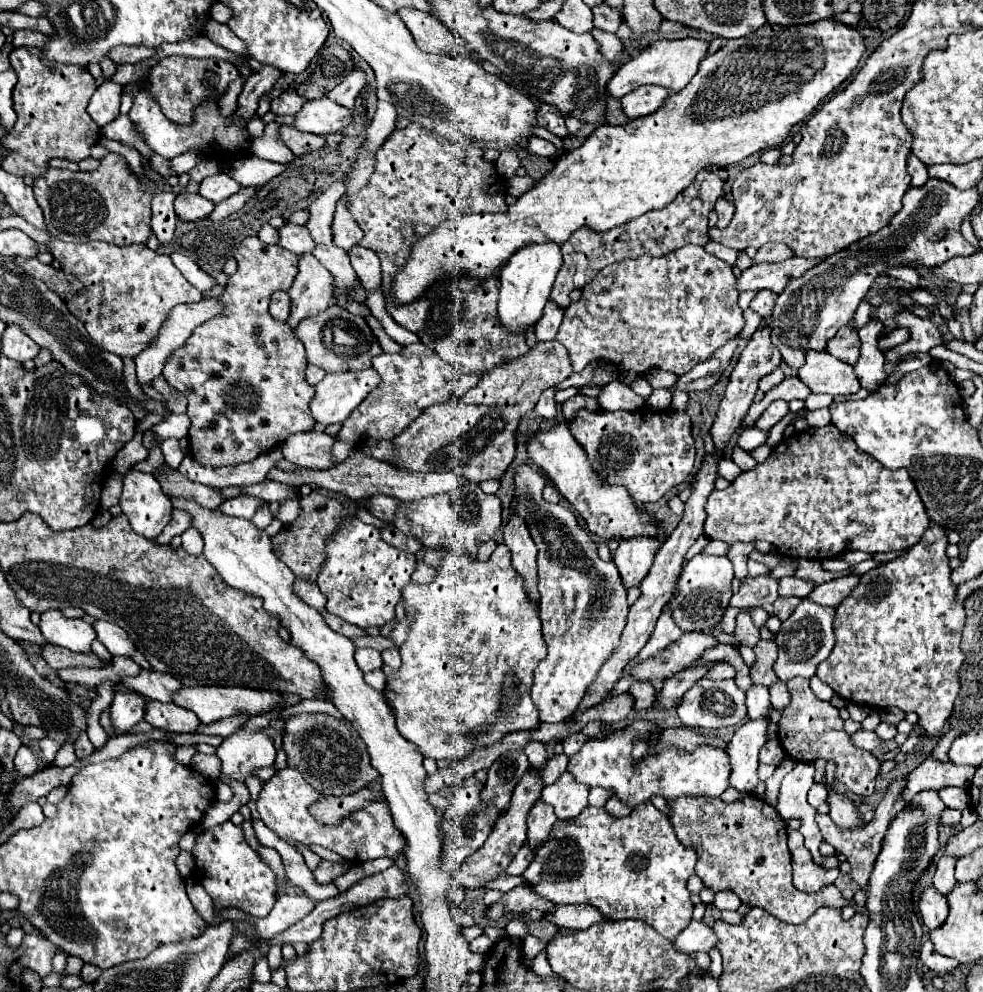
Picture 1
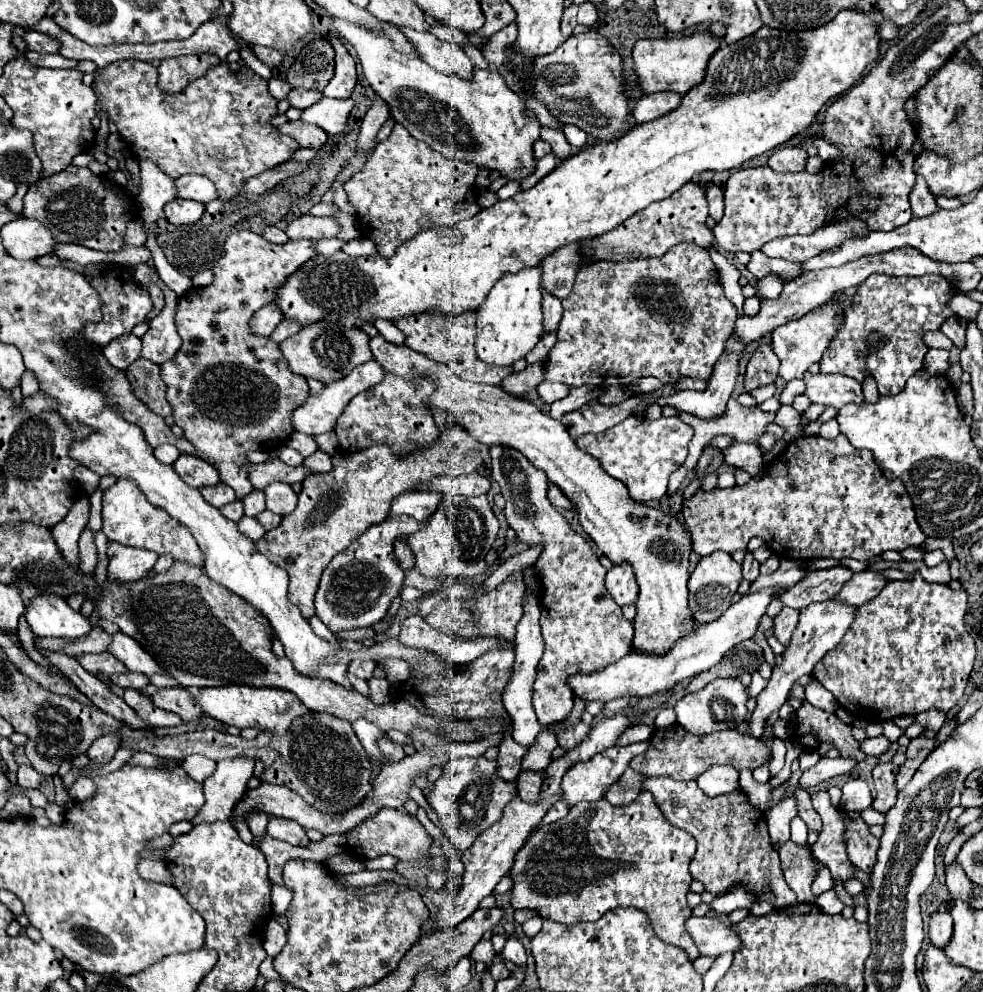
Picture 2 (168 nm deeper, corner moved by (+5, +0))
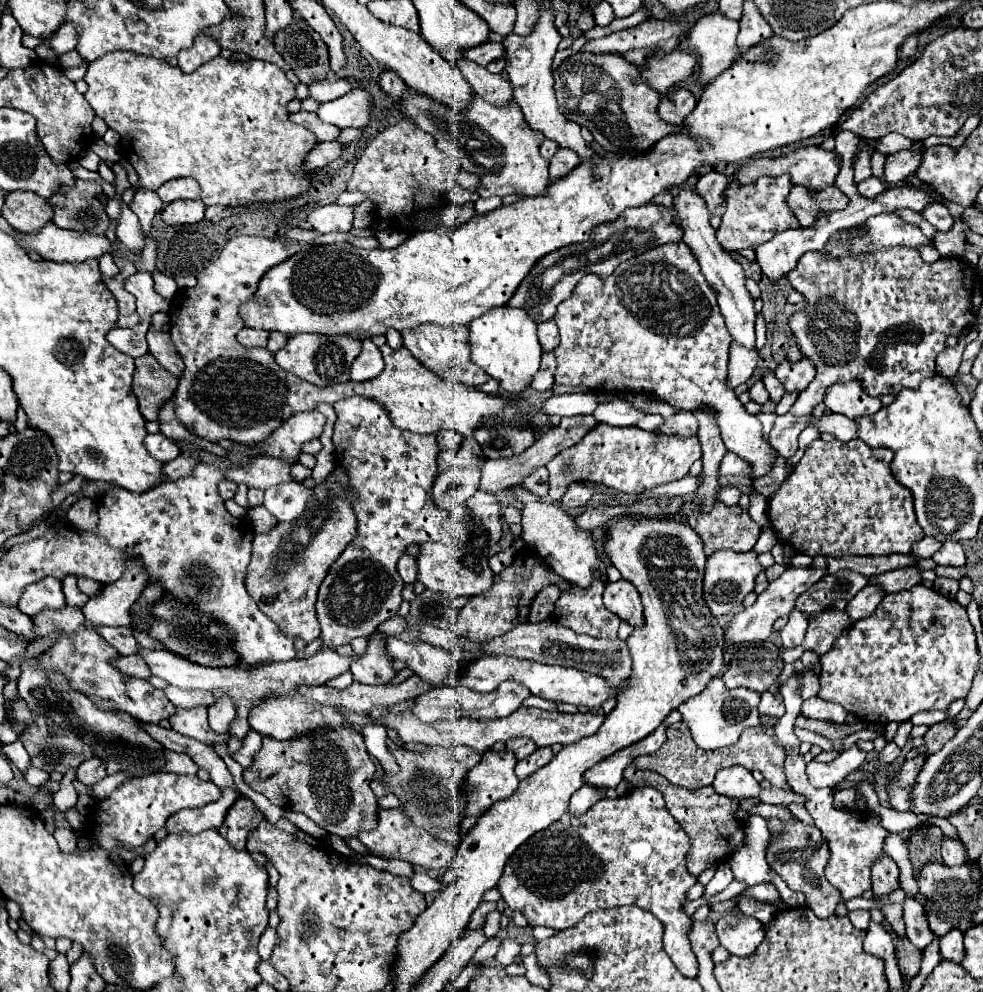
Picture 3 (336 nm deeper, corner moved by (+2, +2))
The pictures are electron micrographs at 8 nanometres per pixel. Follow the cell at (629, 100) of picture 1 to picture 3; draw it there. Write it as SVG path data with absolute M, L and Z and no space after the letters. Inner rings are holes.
M677 88L675 92L669 92L667 96L661 96L657 112L665 122L681 126L683 118L693 112L695 104L697 104L697 100L689 90Z

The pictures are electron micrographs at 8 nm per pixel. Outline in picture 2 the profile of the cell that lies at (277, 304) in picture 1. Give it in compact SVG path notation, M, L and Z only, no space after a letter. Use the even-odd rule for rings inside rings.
M268 304L266 308L260 308L260 310L250 318L248 324L250 324L250 332L252 332L252 334L268 338L280 322L282 322L280 310L276 310L274 304Z

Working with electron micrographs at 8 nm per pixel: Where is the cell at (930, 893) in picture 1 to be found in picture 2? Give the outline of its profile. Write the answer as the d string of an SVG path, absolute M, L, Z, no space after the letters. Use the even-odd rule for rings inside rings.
M934 912L932 914L930 926L928 926L928 936L936 948L946 948L946 944L952 938L952 930L954 930L954 922L948 912L944 912L944 914Z

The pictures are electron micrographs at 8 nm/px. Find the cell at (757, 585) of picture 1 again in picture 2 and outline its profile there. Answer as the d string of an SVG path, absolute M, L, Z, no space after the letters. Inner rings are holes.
M782 558L780 560L780 568L768 576L758 576L756 582L752 582L750 592L754 590L762 590L768 586L784 586L784 588L792 588L796 582L800 582L806 576L806 564L808 562L798 562L798 560L790 560L790 558Z

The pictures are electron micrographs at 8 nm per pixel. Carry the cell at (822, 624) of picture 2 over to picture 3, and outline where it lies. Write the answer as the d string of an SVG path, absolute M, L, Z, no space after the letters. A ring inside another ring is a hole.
M865 586L863 590L859 590L857 596L847 602L847 608L845 608L851 624L855 624L861 618L871 616L883 596L885 592L879 586Z

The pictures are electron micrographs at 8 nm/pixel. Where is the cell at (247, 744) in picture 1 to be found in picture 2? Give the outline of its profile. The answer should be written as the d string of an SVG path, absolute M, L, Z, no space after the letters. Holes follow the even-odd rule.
M244 758L220 760L214 774L204 780L206 802L190 820L198 822L224 822L230 820L232 808L242 800L246 782L254 774L254 762Z

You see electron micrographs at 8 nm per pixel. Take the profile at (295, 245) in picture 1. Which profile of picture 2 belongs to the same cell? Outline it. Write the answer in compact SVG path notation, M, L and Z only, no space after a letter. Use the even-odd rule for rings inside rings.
M300 216L294 222L288 224L286 234L290 236L290 240L300 240L300 238L334 238L336 234L340 234L340 224L336 222L336 218L330 216Z

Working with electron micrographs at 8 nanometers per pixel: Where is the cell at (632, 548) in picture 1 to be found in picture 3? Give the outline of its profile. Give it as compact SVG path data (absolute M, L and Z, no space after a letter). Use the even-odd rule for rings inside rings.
M617 580L617 582L607 582L605 584L605 594L603 594L603 604L615 612L621 620L629 622L631 626L643 626L643 608L639 600L639 592L635 592L635 586L627 580Z

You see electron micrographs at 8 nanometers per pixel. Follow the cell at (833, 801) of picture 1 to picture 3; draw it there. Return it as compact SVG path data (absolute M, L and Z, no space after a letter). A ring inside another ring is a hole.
M889 854L879 856L879 860L871 864L871 888L875 898L899 888L899 866Z

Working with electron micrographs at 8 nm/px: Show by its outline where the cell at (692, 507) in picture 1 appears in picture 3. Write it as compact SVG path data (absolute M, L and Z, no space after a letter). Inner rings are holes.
M765 370L765 374L763 374L763 378L761 378L761 382L765 384L765 388L767 388L767 392L771 394L771 400L775 400L775 402L779 402L779 400L781 400L781 396L783 396L783 392L785 392L785 388L783 388L783 384L779 384L779 380L777 380L777 376L773 374L773 370Z

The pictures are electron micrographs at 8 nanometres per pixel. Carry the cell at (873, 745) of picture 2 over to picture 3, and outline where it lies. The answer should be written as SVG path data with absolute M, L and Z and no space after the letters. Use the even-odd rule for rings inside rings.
M887 742L887 744L885 744L885 748L881 750L879 758L881 758L883 762L887 762L887 764L889 764L889 762L893 762L893 760L899 756L899 752L901 752L901 750L899 750L899 746L897 746L895 742Z

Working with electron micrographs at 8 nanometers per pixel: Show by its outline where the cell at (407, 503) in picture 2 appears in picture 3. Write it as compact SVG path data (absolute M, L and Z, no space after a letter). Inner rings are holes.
M449 468L439 474L433 484L433 502L443 510L453 510L461 502L469 500L479 488L479 470Z

